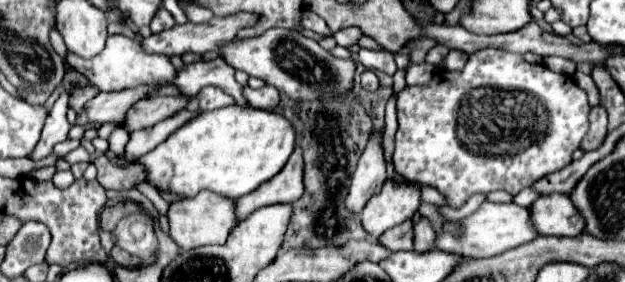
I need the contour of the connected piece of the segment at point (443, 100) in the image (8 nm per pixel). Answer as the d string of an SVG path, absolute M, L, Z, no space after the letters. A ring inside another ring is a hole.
M484 48L476 54L470 54L464 70L460 72L448 72L448 70L438 70L434 78L426 86L406 86L396 100L396 112L398 112L398 132L396 132L396 150L394 150L394 168L398 174L402 174L406 180L426 184L436 188L444 198L450 208L460 208L466 204L466 200L474 194L488 194L494 190L504 190L512 196L516 196L520 190L532 186L536 180L562 170L572 162L572 154L580 148L582 138L586 136L590 128L590 104L586 98L586 92L574 82L572 76L560 76L544 64L528 64L520 54L504 52L504 50L494 50L494 48Z

